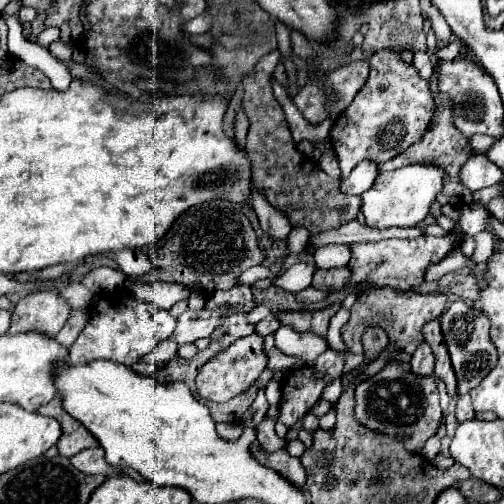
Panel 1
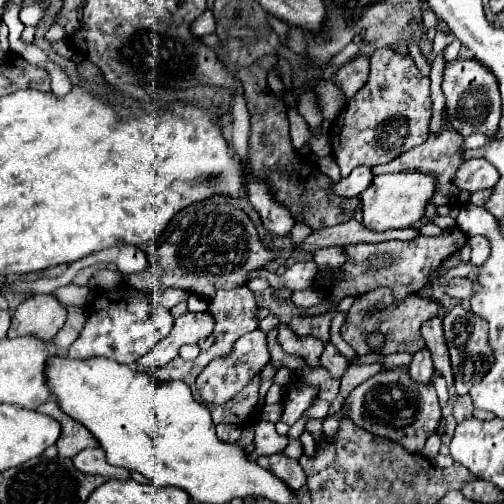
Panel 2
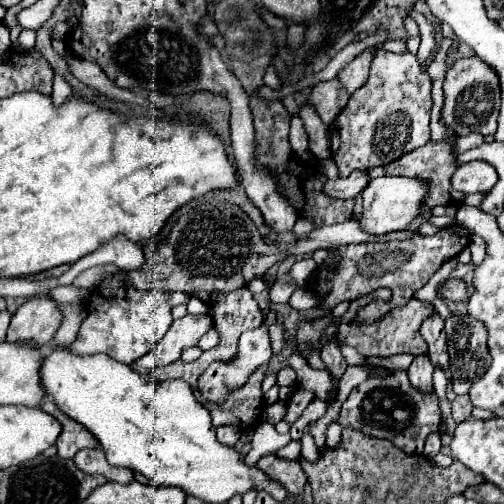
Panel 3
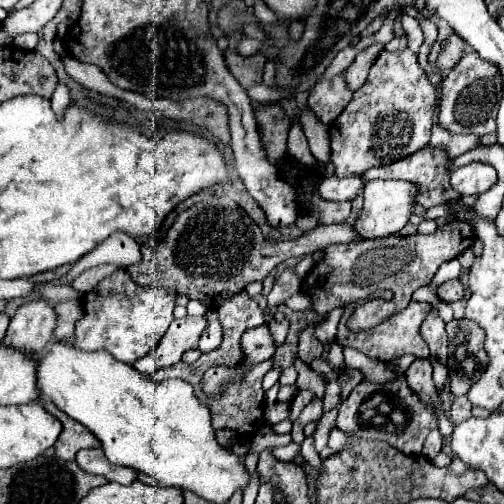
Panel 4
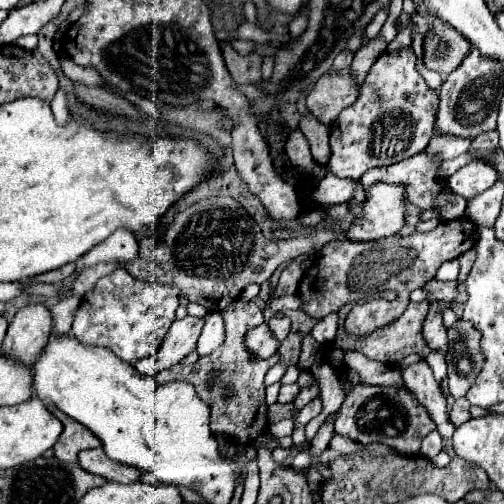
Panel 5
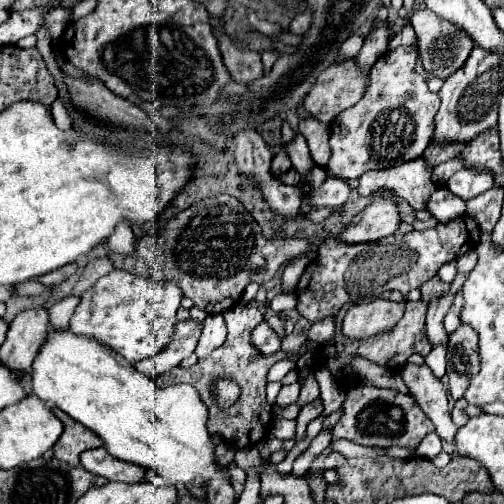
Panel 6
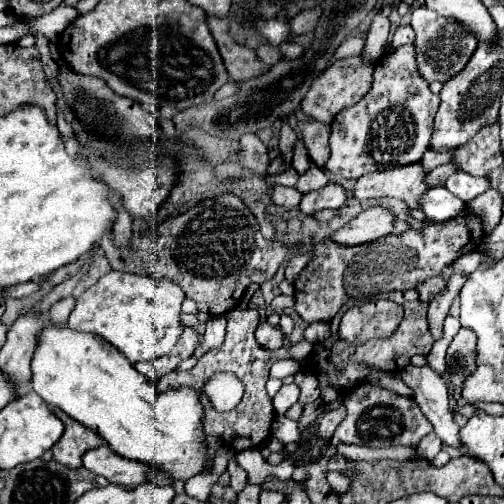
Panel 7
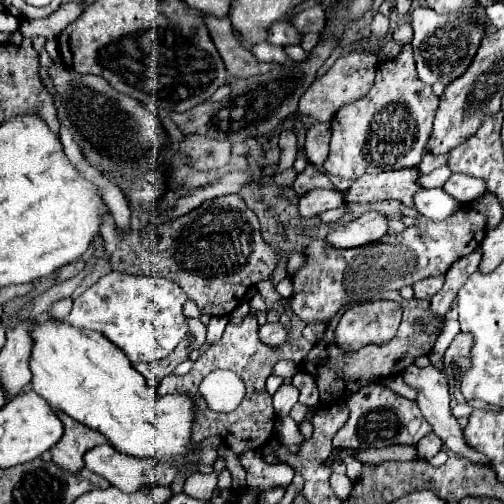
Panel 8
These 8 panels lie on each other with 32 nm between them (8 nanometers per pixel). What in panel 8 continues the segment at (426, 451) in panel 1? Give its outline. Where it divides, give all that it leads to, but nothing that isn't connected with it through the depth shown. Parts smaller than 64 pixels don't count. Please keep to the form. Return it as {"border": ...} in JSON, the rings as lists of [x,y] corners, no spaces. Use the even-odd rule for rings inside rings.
{"border":[[[430,432],[428,436],[424,436],[424,438],[416,444],[416,448],[418,448],[418,456],[420,456],[420,458],[430,460],[432,456],[436,456],[436,454],[442,450],[442,440],[440,440],[434,432]]]}

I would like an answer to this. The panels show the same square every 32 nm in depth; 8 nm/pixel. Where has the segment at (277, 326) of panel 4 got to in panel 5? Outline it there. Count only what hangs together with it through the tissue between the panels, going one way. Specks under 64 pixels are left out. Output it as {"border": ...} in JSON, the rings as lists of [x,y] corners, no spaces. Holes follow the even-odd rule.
{"border":[[[272,316],[270,320],[268,320],[268,326],[270,326],[270,330],[274,332],[274,336],[282,342],[286,336],[288,336],[288,332],[290,332],[290,320],[286,318],[286,316]]]}

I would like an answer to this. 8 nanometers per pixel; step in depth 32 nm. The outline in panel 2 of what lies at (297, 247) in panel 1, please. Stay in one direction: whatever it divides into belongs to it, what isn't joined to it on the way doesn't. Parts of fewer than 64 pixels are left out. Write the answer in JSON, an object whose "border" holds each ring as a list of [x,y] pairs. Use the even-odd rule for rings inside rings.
{"border":[[[294,224],[294,228],[292,228],[292,244],[296,246],[296,244],[304,242],[310,232],[312,232],[312,228],[308,228],[308,224]]]}

